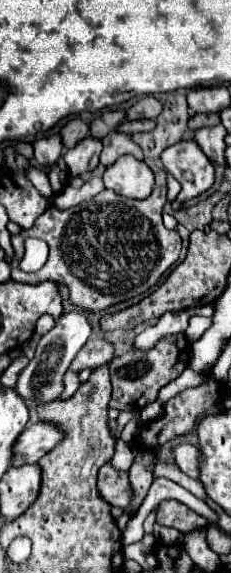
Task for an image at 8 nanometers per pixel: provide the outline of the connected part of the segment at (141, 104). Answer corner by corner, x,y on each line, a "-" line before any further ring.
143,96
137,104
133,104
127,110
127,120
139,120
139,118
157,118
163,110
163,104
155,96

